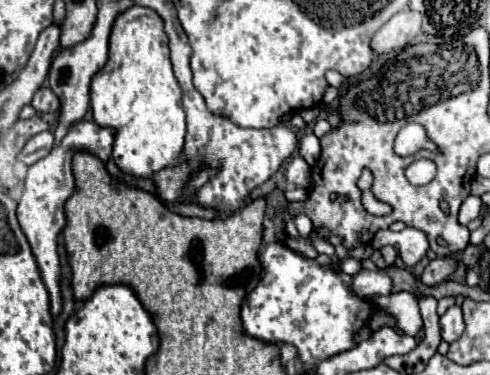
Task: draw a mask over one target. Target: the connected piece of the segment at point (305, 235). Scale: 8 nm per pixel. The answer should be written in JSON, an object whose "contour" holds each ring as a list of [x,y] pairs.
{"contour":[[[296,215],[294,217],[294,225],[296,225],[296,229],[298,229],[298,233],[300,233],[300,237],[302,239],[306,239],[308,243],[312,243],[310,241],[310,233],[312,233],[312,222],[306,215]]]}

